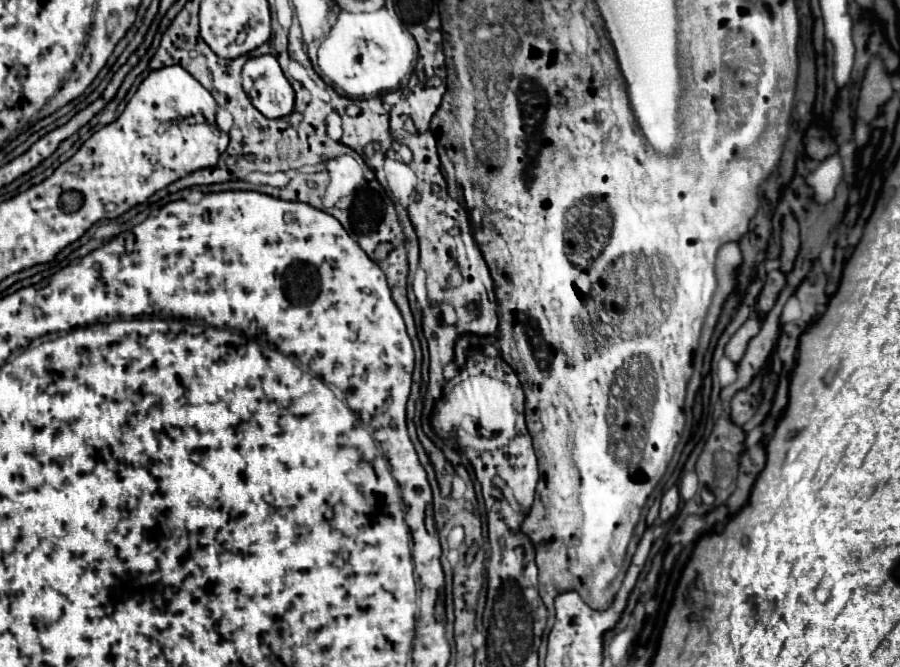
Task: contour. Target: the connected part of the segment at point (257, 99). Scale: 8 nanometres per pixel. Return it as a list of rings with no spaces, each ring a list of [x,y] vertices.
[[[271,54],[255,56],[245,62],[243,90],[253,106],[267,118],[283,118],[293,112],[295,92],[277,58]]]

